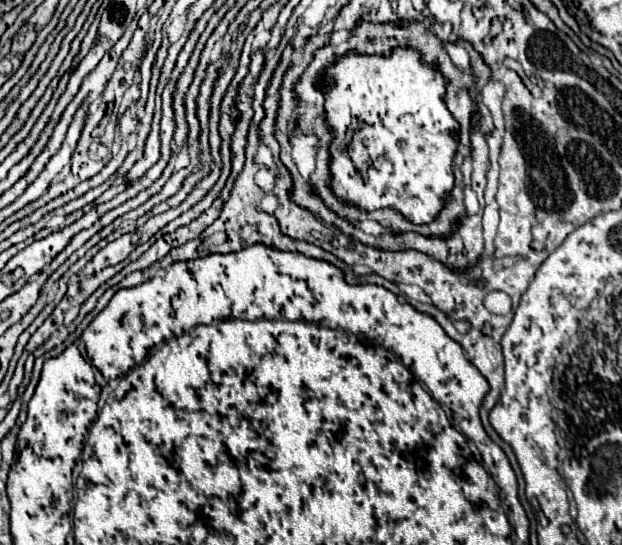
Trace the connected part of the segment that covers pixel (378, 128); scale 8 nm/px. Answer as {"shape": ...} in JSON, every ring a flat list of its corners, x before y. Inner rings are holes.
{"shape":[[397,46,385,54,359,54,357,50,337,58,321,76,317,88,323,94,323,120,331,134,329,188,345,204,357,204,363,212,391,208,413,224,433,222,455,186,453,158,457,152,459,122,445,104,447,78,435,64,427,64,411,46],[347,128,355,128,347,140]]}

